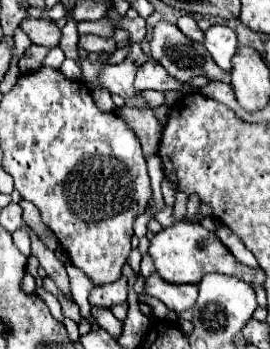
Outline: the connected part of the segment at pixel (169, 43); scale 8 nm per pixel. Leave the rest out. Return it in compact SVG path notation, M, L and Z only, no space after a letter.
M166 21L156 23L152 31L152 57L160 59L172 77L178 81L188 81L192 77L204 75L212 81L226 77L218 65L214 65L210 53L202 43L190 41L182 31Z

